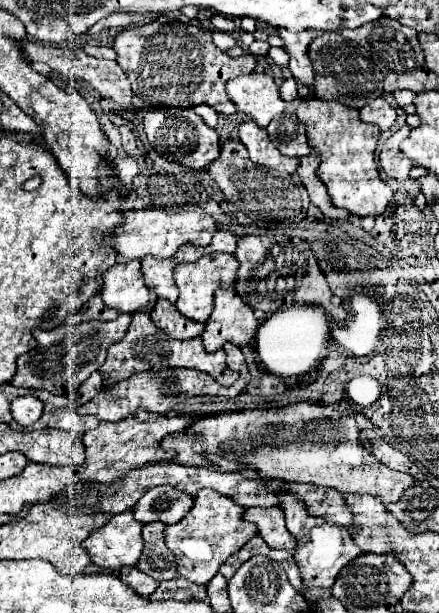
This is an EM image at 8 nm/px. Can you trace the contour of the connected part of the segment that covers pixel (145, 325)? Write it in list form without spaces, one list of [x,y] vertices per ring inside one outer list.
[[[146,312],[132,314],[132,322],[130,322],[130,328],[128,328],[124,340],[118,342],[116,346],[108,348],[108,358],[106,358],[104,366],[100,366],[100,374],[102,374],[104,386],[114,386],[122,380],[128,380],[130,376],[134,376],[138,372],[146,372],[146,370],[158,372],[158,370],[166,370],[166,368],[194,368],[194,370],[210,374],[216,382],[220,382],[224,386],[232,386],[238,378],[236,372],[230,372],[224,368],[224,350],[206,352],[200,336],[196,336],[192,340],[168,338],[168,334],[164,330],[160,330],[152,322],[150,314],[146,314]]]

